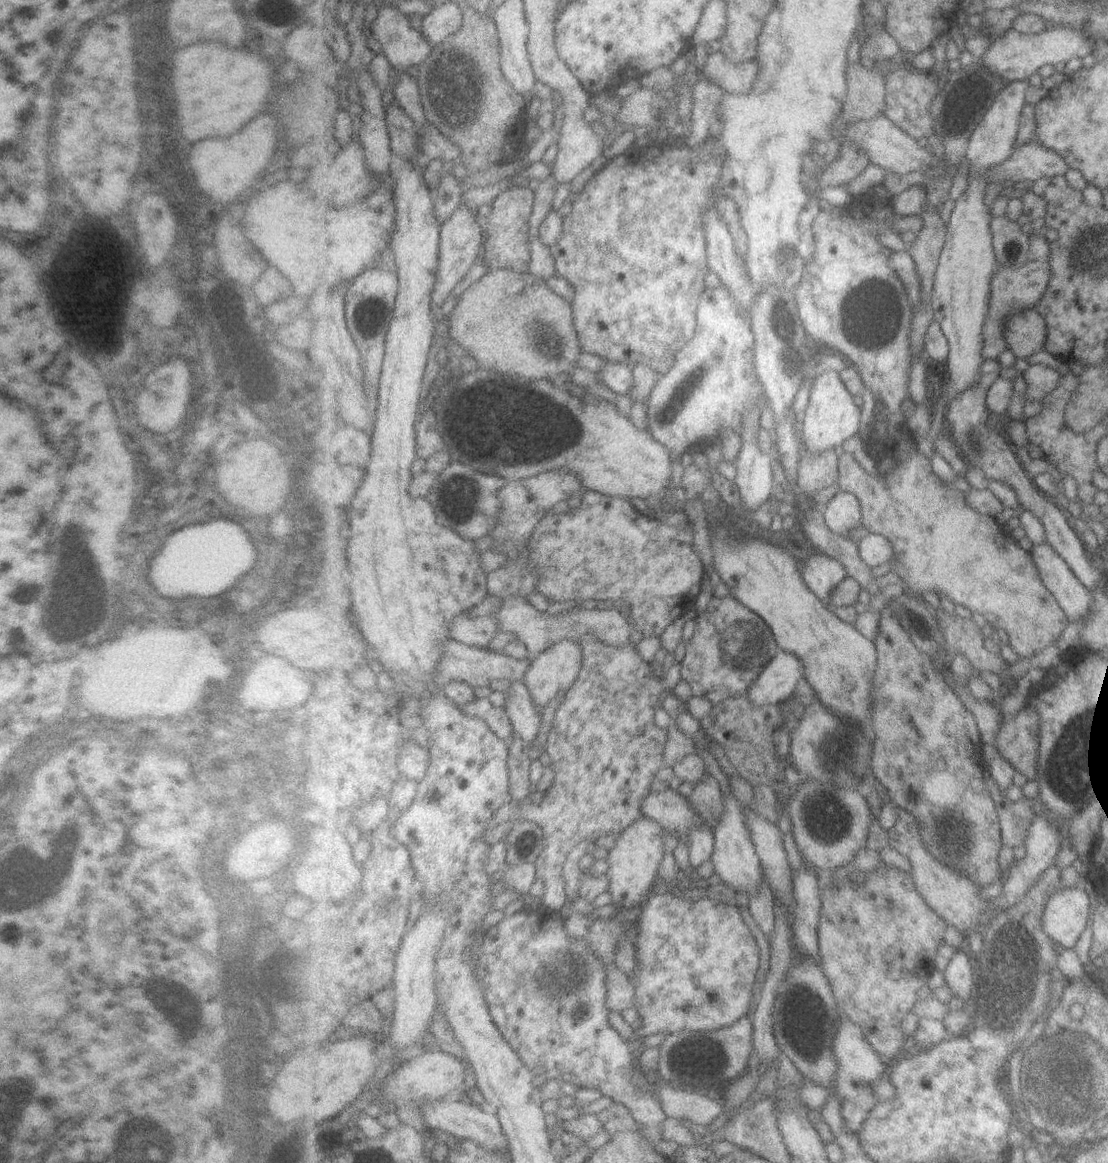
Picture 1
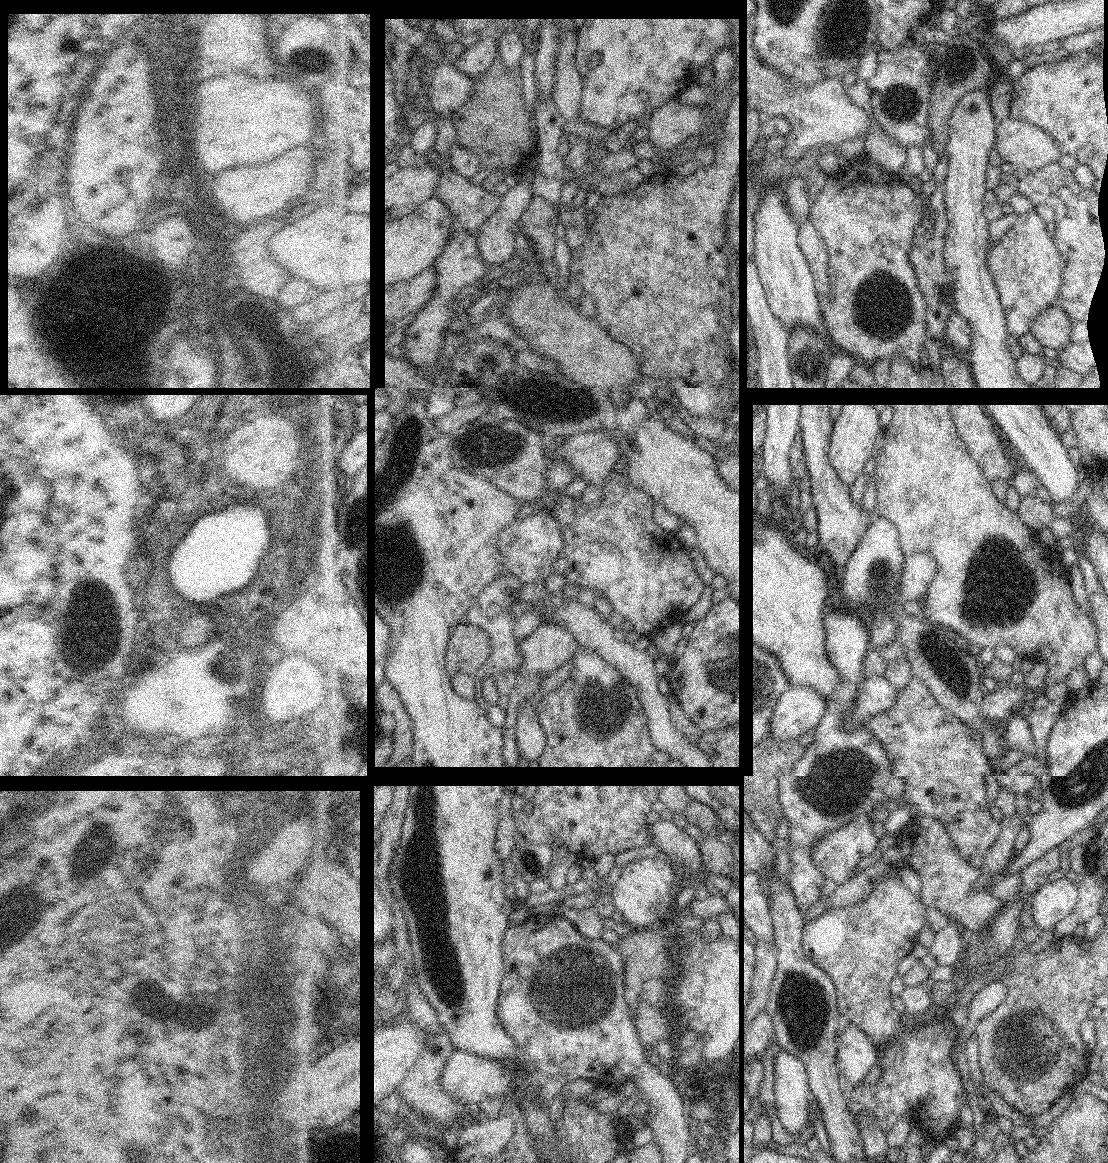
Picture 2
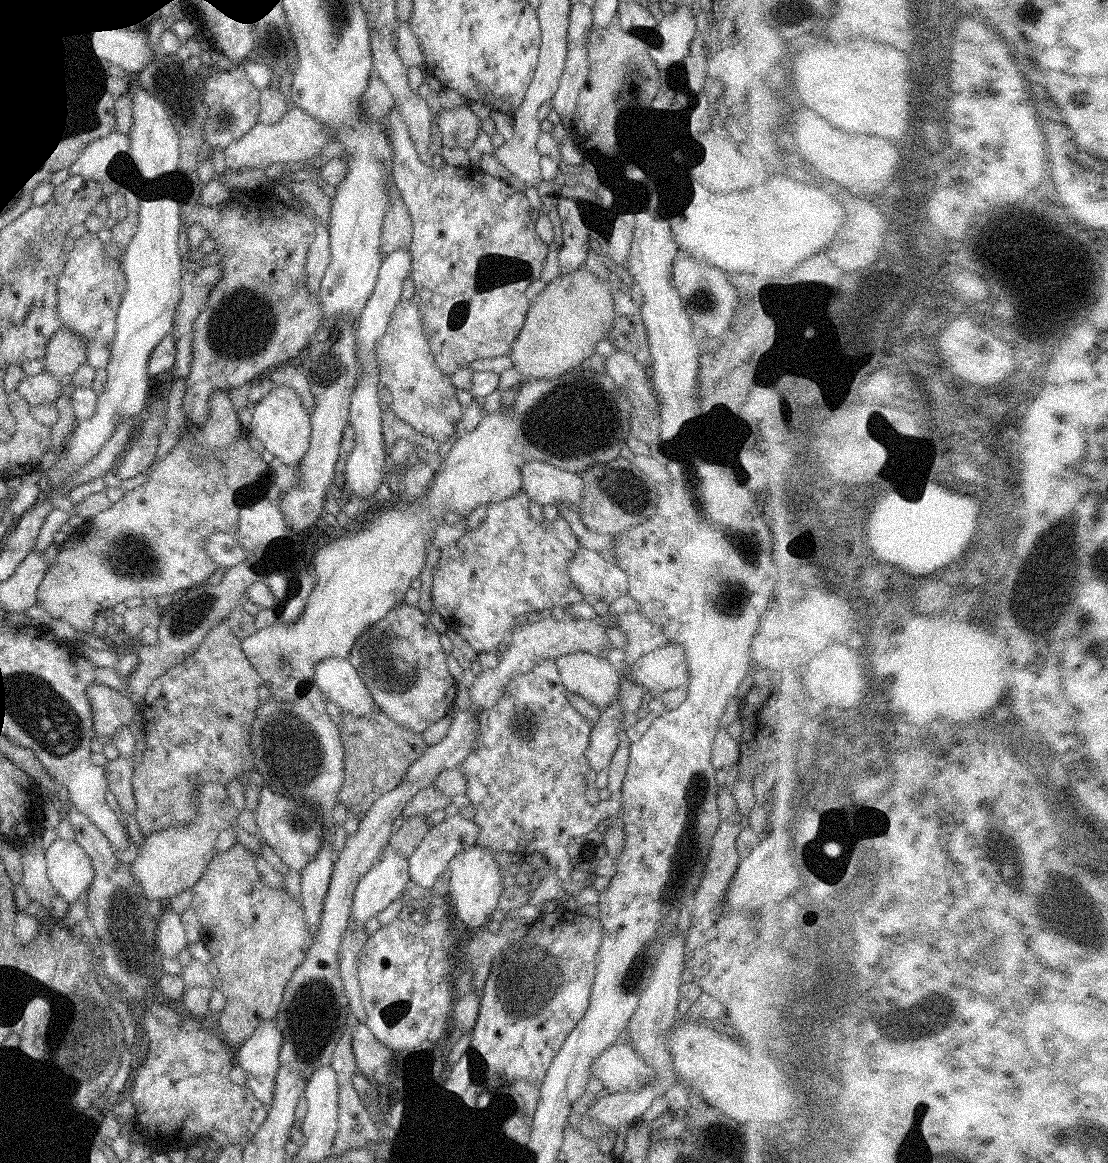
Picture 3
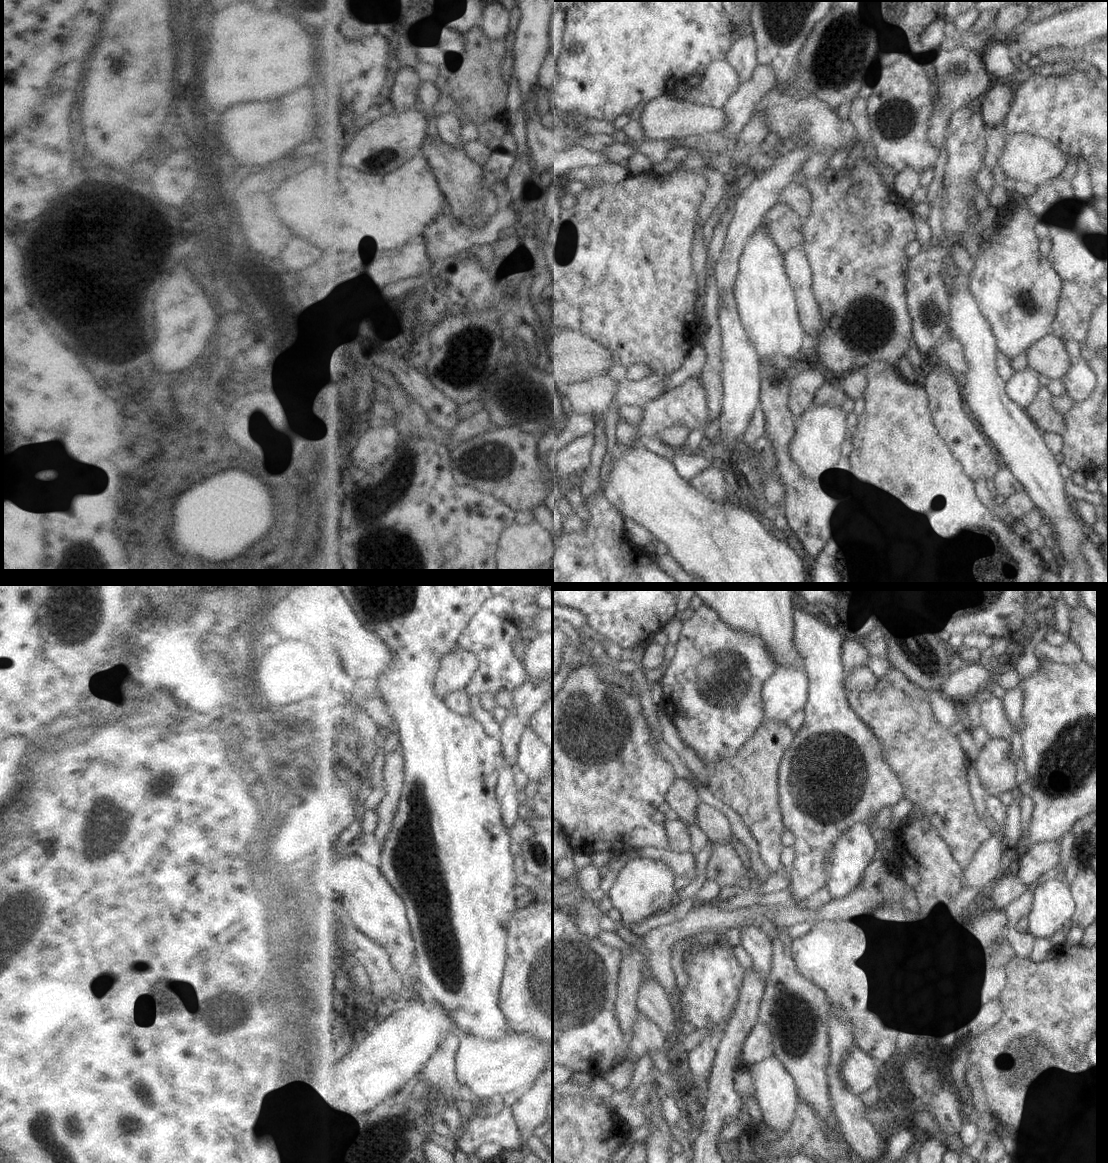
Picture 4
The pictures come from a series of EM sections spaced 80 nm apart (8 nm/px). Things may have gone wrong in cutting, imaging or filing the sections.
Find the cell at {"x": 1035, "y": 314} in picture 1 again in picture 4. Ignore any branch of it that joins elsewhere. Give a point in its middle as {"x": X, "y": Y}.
{"x": 1048, "y": 357}

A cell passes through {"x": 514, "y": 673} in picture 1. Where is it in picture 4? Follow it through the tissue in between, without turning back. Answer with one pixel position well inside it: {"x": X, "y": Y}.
{"x": 456, "y": 671}

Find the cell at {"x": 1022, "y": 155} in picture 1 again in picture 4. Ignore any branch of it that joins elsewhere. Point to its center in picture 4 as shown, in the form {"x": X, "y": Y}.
{"x": 1027, "y": 158}

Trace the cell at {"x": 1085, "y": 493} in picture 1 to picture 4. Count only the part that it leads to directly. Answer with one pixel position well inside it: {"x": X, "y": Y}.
{"x": 1085, "y": 450}

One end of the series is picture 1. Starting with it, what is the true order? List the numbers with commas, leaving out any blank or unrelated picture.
1, 3, 2, 4

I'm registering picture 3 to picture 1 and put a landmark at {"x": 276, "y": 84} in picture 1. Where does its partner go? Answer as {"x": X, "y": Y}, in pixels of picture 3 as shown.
{"x": 800, "y": 82}

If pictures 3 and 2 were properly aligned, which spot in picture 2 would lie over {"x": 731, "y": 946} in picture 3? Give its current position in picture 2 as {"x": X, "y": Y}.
{"x": 343, "y": 960}

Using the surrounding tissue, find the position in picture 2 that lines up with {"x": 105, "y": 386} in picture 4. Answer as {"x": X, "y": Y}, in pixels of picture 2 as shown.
{"x": 115, "y": 433}

